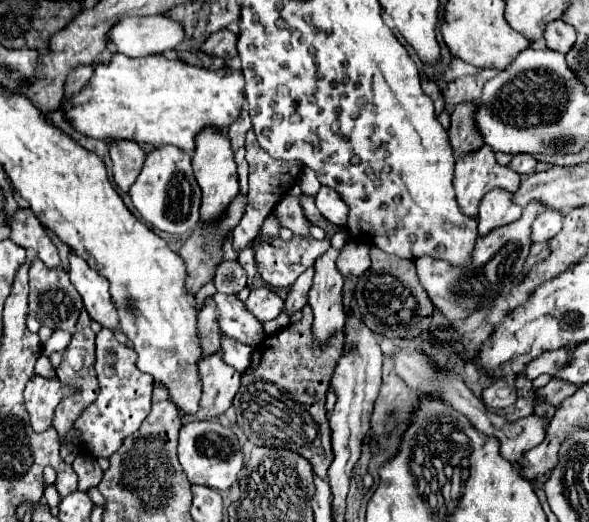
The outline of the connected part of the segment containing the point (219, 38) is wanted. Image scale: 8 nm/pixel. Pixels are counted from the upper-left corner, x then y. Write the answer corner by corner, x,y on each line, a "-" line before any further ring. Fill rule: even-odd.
220,29
218,33
212,33
200,49
210,53
210,55
222,57
226,61
226,65
240,67
238,53
236,53
236,43
238,43
238,35
236,33
232,33
228,29

